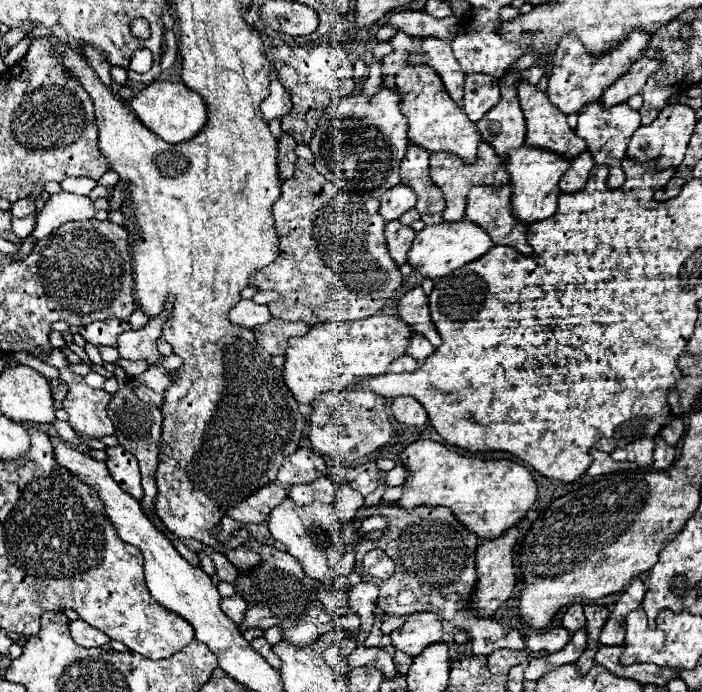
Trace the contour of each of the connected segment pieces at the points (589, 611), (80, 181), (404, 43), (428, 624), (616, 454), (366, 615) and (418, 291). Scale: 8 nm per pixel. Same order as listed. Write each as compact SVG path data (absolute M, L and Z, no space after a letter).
M584 605L584 615L586 615L586 631L588 631L588 643L592 647L598 645L598 637L600 637L600 629L606 623L610 609L604 605Z
M68 177L60 185L64 191L76 193L76 195L88 195L98 183L94 179L88 179L88 177Z
M398 31L398 33L388 41L388 45L390 45L392 49L402 49L402 51L416 51L416 49L418 49L418 41L412 39L410 35L402 33L402 31Z
M432 611L408 615L406 623L400 629L392 631L390 637L396 649L416 657L424 647L442 639L442 623L440 617Z
M648 437L636 439L634 443L630 443L630 445L624 447L624 449L614 449L614 451L610 453L610 457L612 457L614 461L634 461L634 463L646 467L646 465L652 463L654 445L656 445L654 439L648 439Z
M362 581L348 591L349 609L358 615L361 630L368 631L373 628L376 599L378 599L378 585L370 581Z
M414 287L410 289L398 303L398 313L400 317L412 327L414 333L424 335L434 347L442 345L442 339L430 319L430 311L428 311L428 297L424 295L422 287Z

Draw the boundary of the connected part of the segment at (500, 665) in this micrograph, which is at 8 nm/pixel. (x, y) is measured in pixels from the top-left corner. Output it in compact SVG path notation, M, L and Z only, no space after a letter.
M498 649L488 655L488 669L492 673L508 673L510 667L526 661L530 657L528 651L514 651L514 649Z

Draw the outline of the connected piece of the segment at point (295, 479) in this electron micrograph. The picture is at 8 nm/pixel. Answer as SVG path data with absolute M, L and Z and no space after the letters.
M298 449L296 453L288 455L278 469L278 481L284 487L296 483L312 483L326 475L328 475L328 467L324 459L316 455L312 449Z

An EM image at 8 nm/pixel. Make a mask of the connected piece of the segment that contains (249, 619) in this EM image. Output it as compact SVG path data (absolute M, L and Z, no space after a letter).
M254 605L254 607L250 607L250 609L246 611L246 615L244 615L242 623L238 625L238 629L240 629L240 631L248 631L248 629L254 629L254 627L256 627L256 629L266 631L266 629L270 629L274 623L276 623L276 617L270 615L268 607Z

